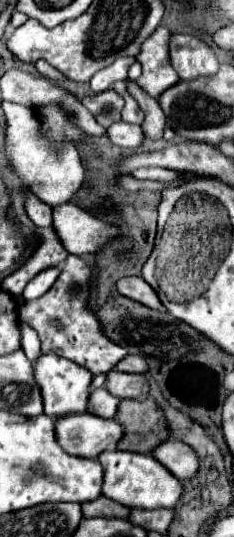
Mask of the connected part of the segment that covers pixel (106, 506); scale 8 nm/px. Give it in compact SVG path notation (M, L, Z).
M99 497L97 501L87 501L83 503L83 517L129 517L131 509L123 507L121 503L115 503L109 497Z

